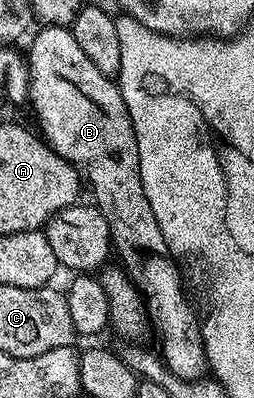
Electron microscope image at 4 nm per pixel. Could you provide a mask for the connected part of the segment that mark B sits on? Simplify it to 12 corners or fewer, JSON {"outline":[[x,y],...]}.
{"outline":[[38,28],[28,104],[79,170],[114,254],[184,381],[202,322],[143,195],[116,80],[72,28]]}

